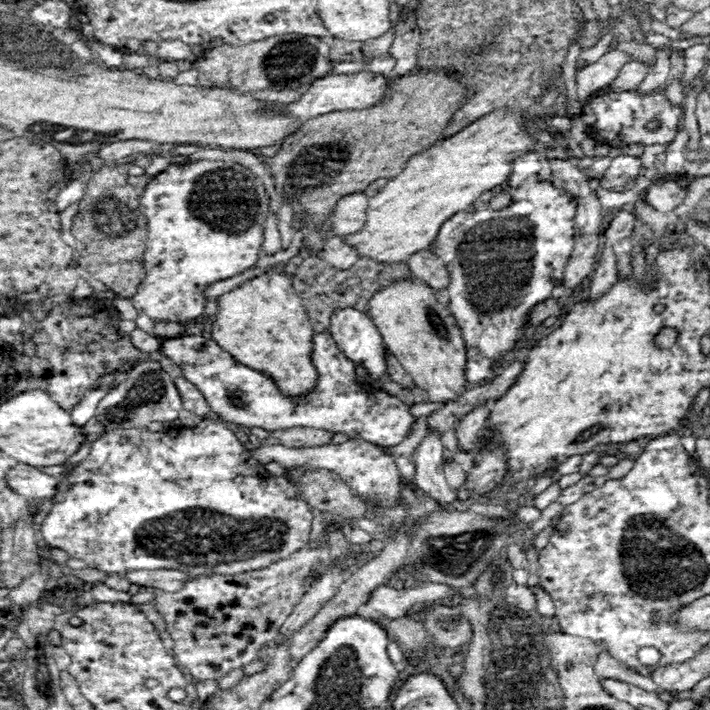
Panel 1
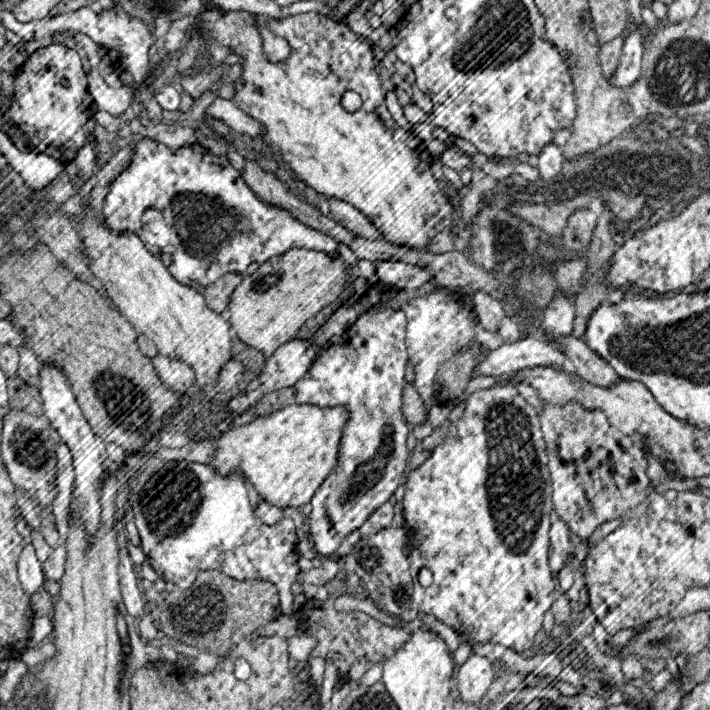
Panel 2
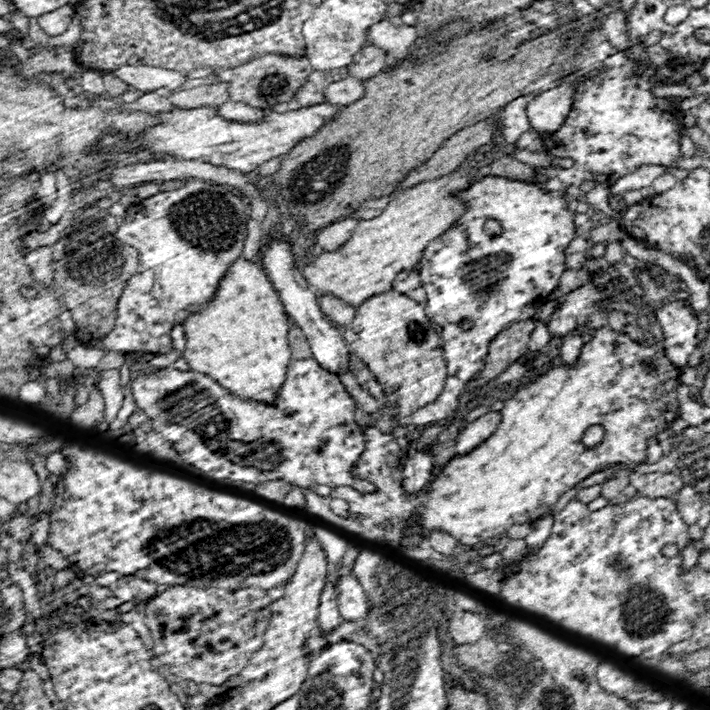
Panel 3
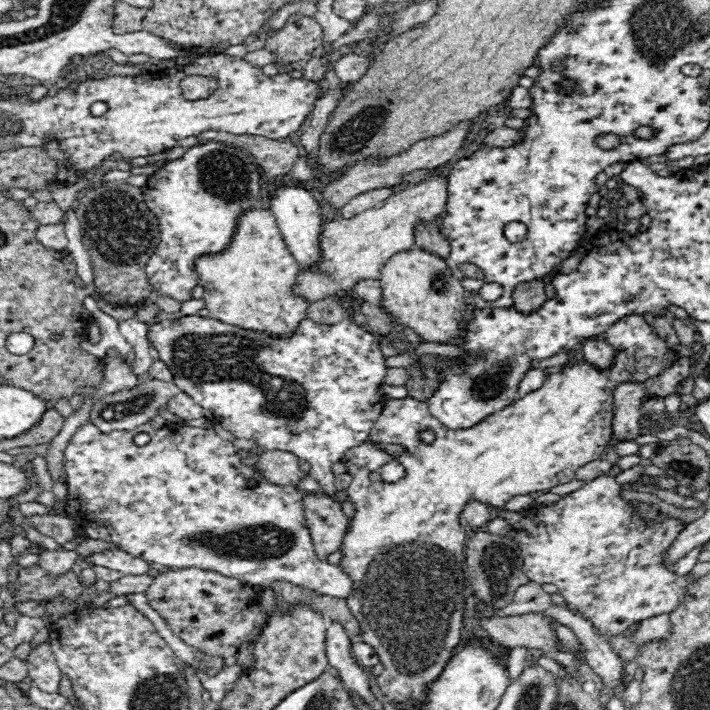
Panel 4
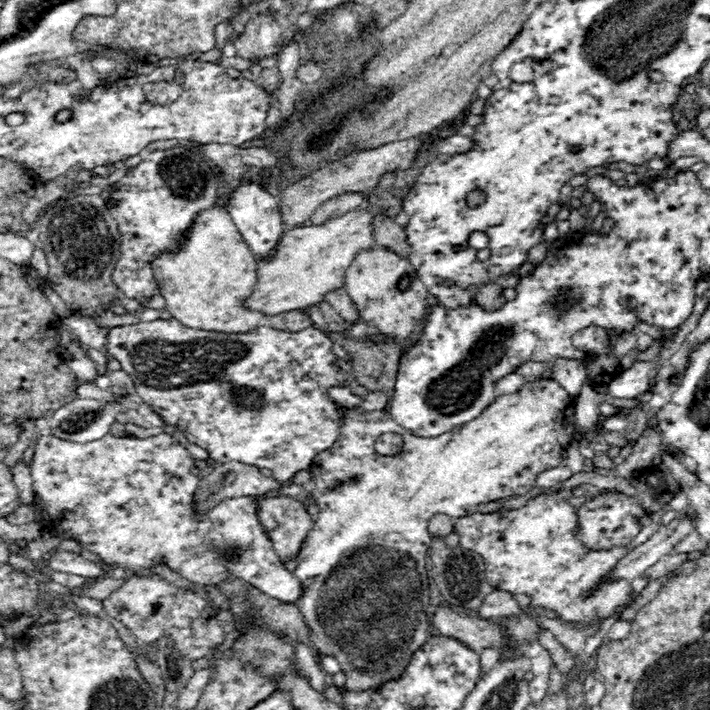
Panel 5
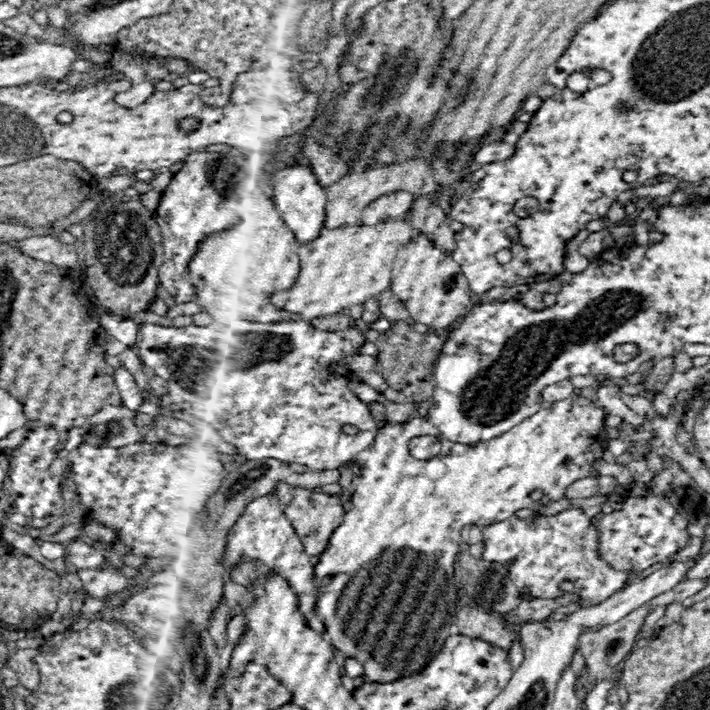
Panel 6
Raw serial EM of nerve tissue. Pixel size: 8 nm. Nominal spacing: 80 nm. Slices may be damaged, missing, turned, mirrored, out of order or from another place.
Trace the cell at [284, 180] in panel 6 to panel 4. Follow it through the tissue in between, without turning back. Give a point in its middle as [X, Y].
[298, 215]

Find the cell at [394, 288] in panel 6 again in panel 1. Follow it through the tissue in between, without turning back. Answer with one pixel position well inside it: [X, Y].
[423, 334]

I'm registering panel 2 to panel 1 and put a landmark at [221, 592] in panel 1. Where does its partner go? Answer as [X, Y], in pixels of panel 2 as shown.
[566, 467]

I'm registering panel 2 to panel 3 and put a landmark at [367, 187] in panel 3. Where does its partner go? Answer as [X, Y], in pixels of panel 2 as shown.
[122, 348]

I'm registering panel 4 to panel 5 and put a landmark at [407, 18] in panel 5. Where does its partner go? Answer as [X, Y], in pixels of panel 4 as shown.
[442, 11]

